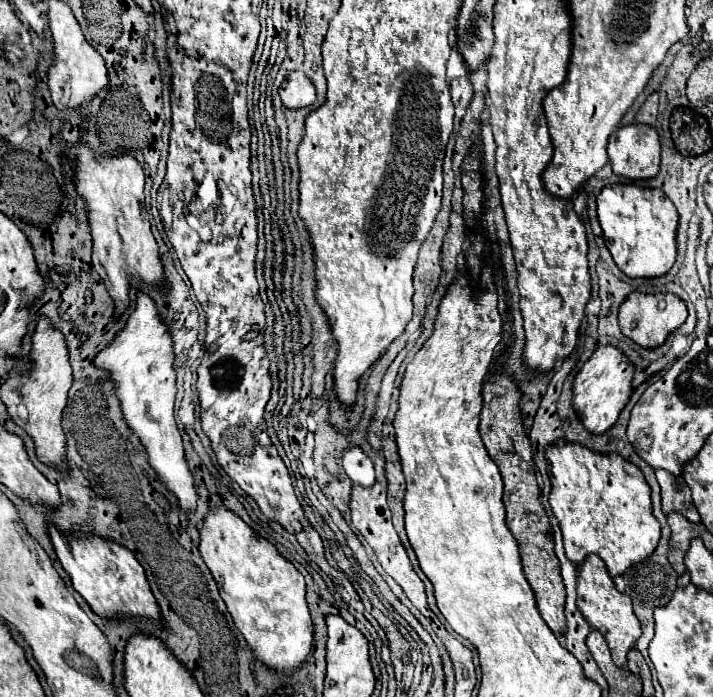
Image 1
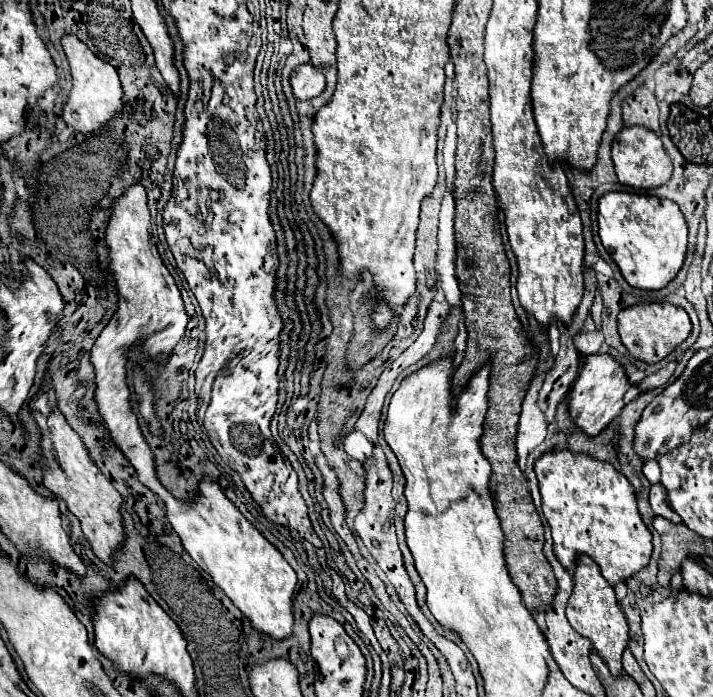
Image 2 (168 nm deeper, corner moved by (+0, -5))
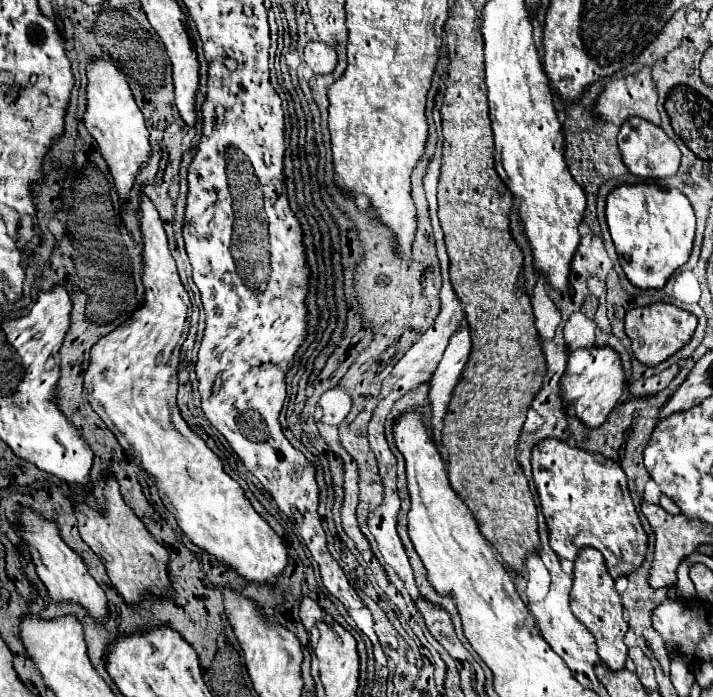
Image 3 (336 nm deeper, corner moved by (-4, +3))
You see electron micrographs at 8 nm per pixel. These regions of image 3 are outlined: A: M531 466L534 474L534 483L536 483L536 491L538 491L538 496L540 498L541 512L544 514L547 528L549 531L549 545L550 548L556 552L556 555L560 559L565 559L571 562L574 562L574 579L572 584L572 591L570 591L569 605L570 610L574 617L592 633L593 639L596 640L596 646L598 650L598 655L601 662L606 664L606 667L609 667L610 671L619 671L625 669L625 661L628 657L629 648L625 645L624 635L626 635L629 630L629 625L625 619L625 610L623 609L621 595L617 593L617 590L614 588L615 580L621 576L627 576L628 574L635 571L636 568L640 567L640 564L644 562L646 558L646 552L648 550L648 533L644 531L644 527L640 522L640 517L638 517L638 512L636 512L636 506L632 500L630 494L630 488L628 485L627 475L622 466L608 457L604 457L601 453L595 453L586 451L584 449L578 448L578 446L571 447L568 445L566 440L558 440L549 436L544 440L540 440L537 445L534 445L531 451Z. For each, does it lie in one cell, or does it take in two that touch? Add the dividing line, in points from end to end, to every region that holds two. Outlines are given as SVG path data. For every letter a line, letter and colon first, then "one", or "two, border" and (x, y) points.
A: two, border (574, 562), (577, 553), (583, 547), (593, 547), (603, 557), (605, 569), (614, 580)

